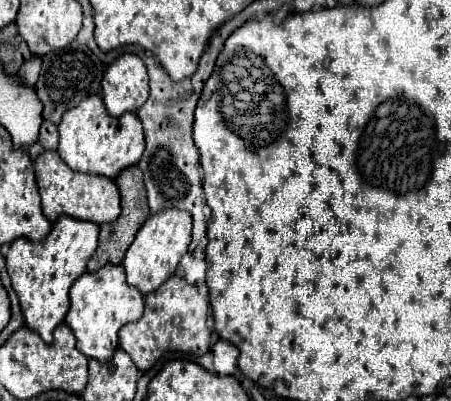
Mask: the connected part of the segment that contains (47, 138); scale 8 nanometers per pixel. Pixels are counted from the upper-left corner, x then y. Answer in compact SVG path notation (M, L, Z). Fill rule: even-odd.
M49 120L43 122L41 126L41 134L39 134L39 142L43 144L45 150L55 150L57 144L59 144L59 132L57 132L57 126Z

